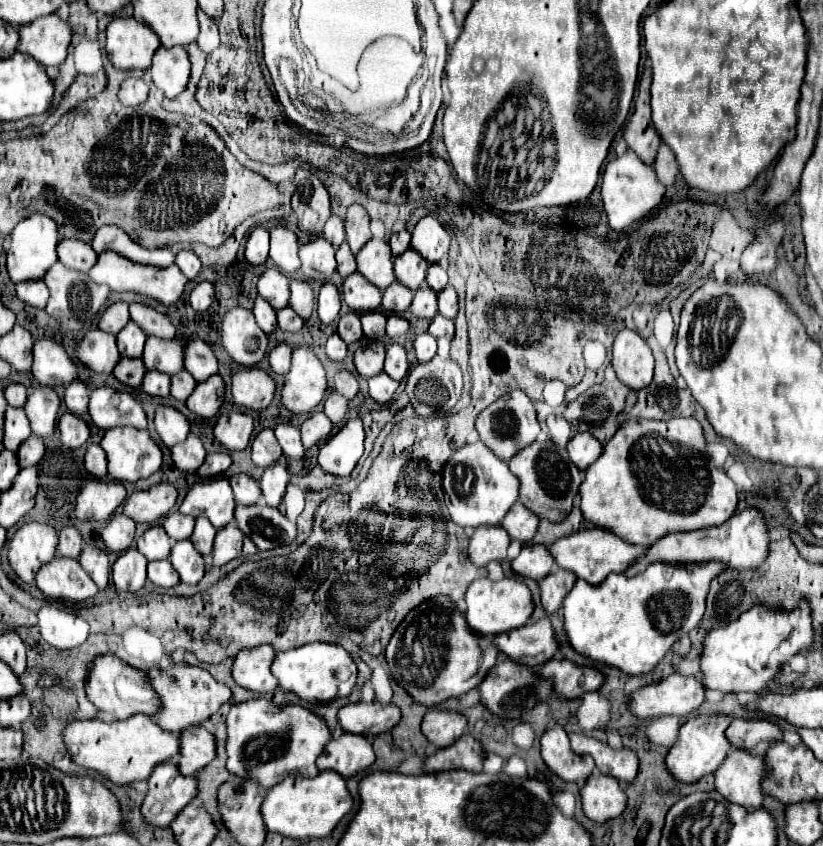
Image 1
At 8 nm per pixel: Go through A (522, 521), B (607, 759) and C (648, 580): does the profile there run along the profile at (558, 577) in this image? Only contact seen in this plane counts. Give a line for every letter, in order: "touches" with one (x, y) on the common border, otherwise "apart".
A: apart
B: apart
C: touches (567, 594)

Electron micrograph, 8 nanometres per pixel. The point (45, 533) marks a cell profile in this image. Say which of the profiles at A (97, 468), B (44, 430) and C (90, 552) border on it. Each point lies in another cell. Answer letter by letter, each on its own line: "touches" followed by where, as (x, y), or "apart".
A: apart
B: apart
C: apart

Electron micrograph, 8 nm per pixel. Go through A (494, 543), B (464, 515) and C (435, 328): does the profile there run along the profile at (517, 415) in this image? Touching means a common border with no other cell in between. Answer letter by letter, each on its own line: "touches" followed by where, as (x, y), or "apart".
A: apart
B: touches (492, 452)
C: apart

